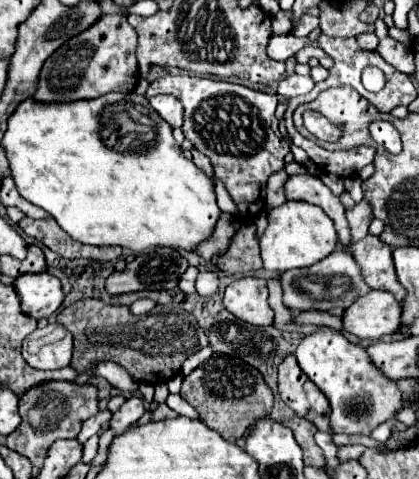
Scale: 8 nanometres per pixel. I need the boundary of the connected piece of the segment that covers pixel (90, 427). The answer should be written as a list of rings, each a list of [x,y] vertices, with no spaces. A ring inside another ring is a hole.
[[[102,409],[98,415],[94,415],[92,419],[88,419],[88,421],[82,425],[82,431],[78,433],[78,441],[80,441],[80,443],[86,443],[92,435],[100,433],[102,427],[106,427],[106,423],[110,421],[110,417],[112,417],[112,413],[110,413],[108,409]]]

